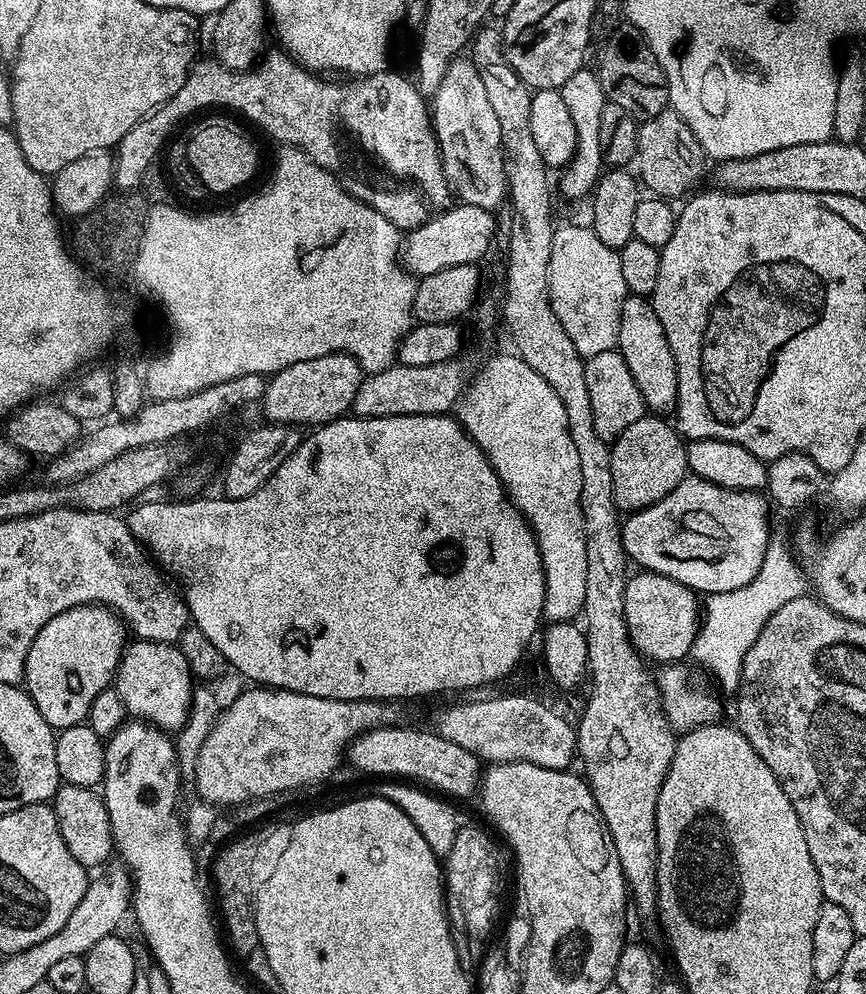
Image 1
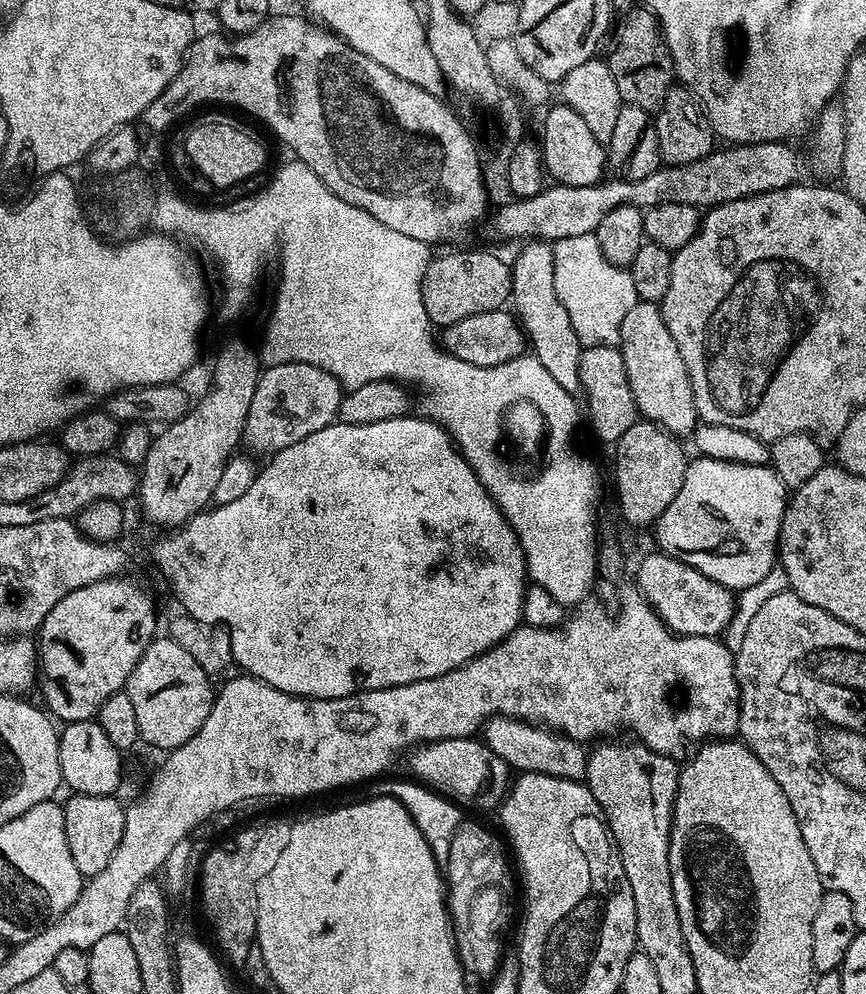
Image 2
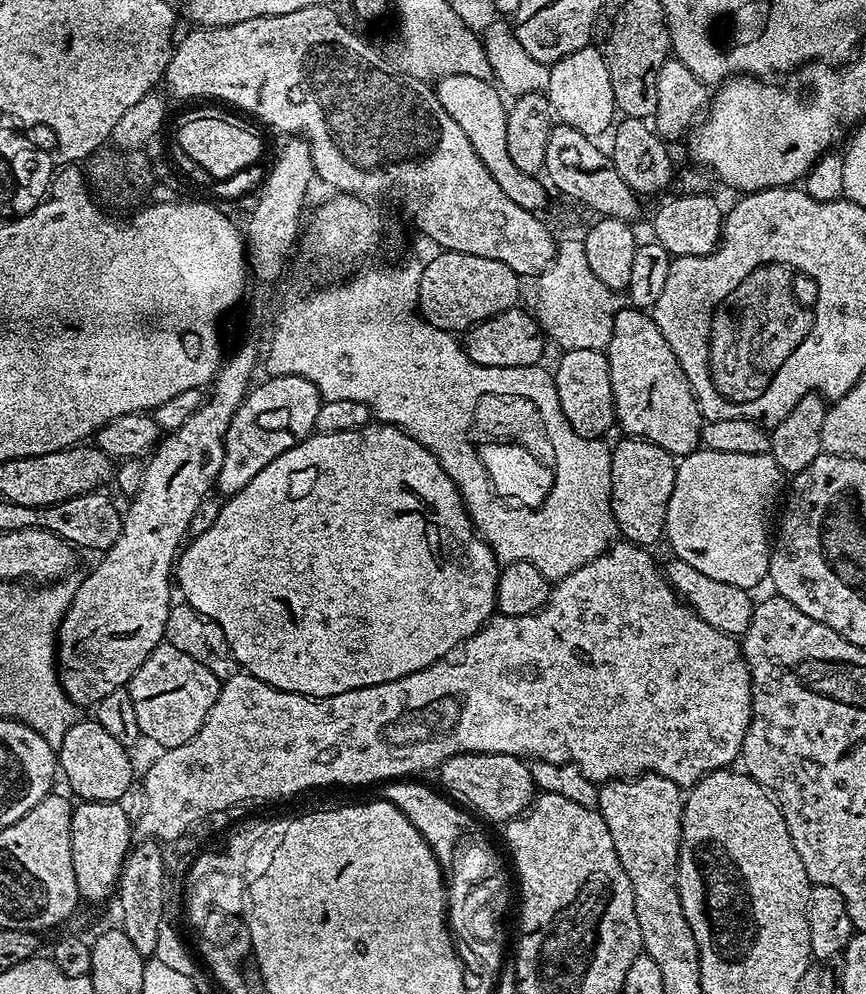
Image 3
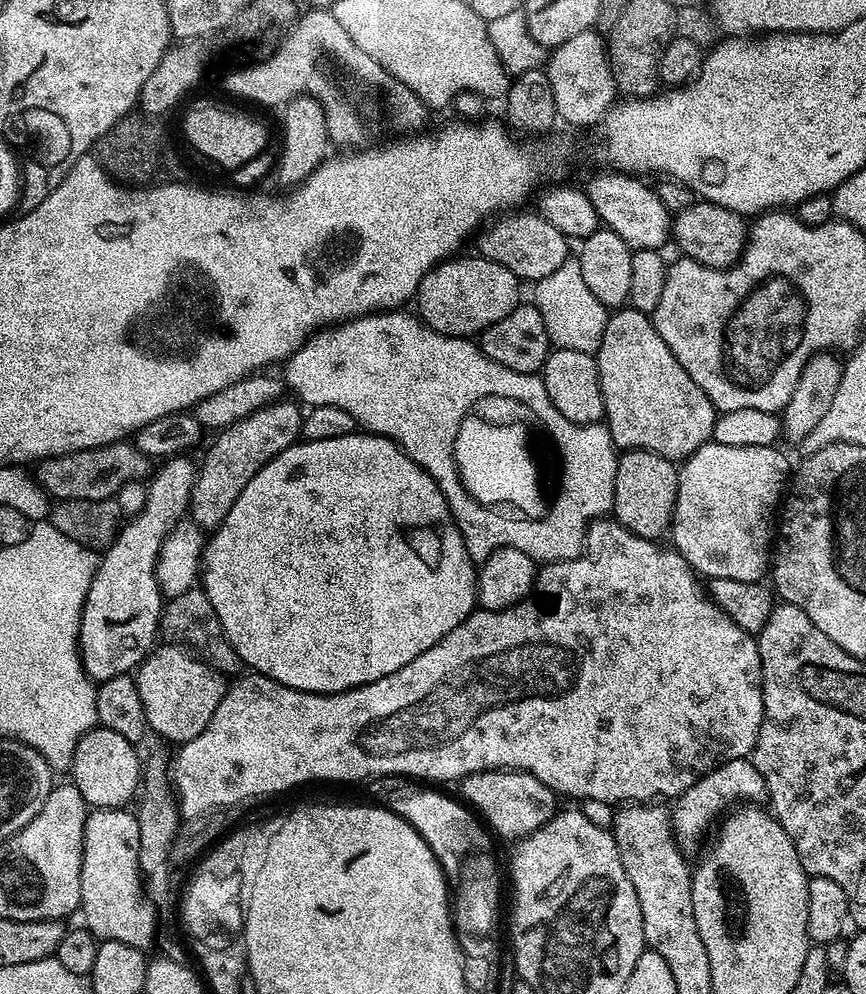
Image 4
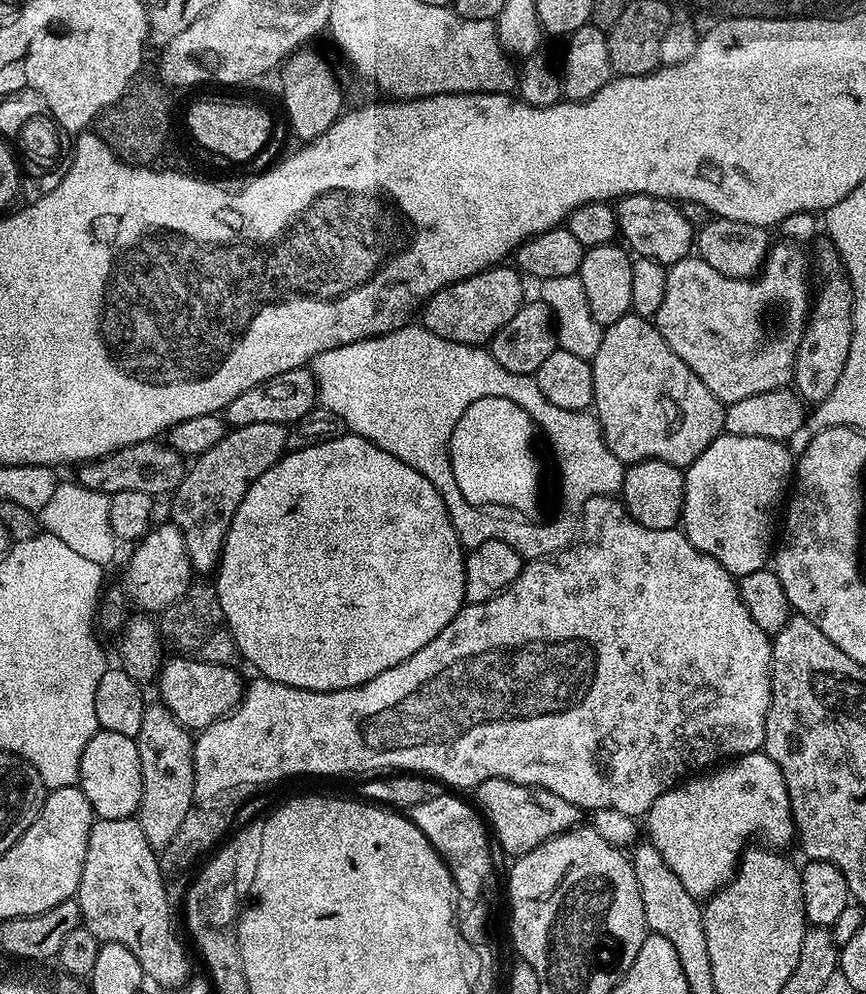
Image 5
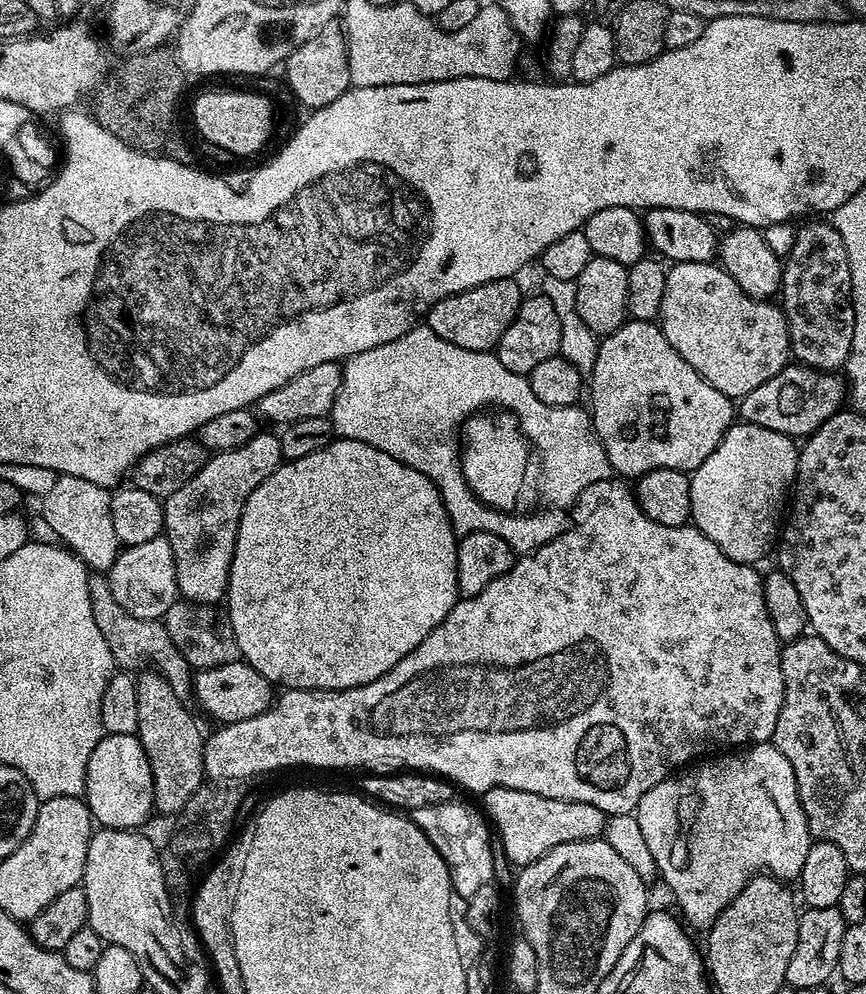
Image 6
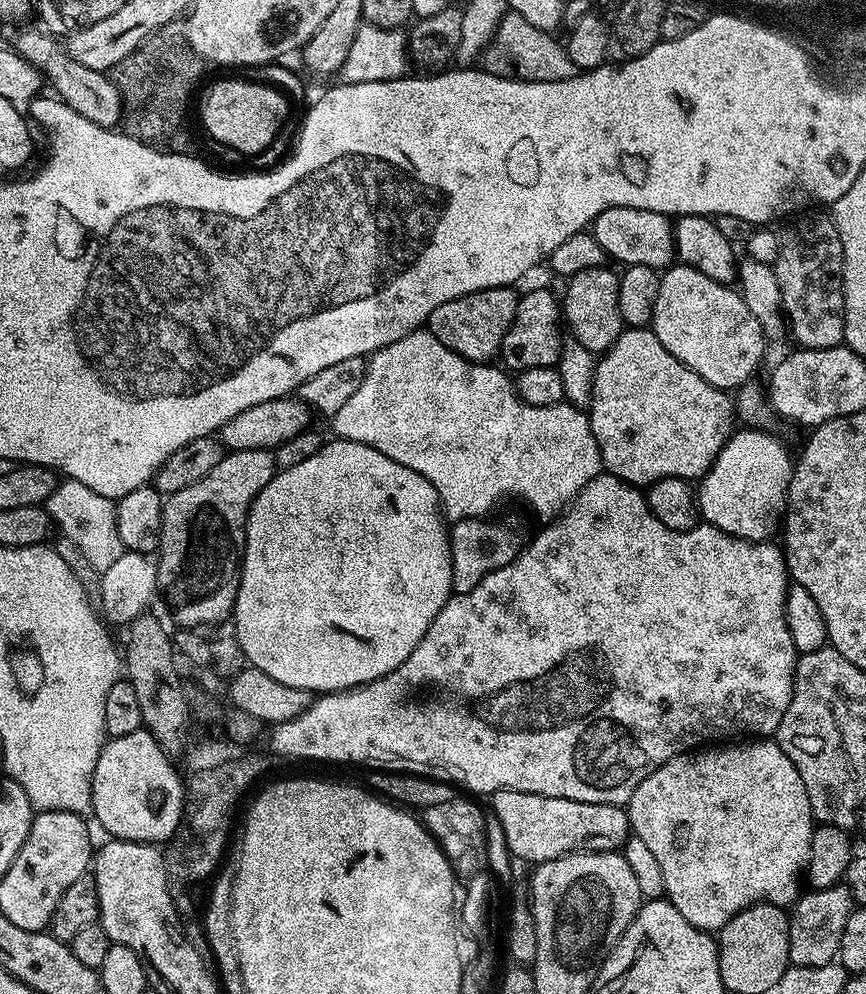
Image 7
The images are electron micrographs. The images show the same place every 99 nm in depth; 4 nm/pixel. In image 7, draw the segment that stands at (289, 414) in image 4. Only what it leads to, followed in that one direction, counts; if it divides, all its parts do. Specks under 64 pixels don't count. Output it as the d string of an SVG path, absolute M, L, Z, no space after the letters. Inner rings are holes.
M269 449L228 452L222 462L218 462L218 466L206 474L206 478L198 478L198 482L178 490L163 501L158 547L160 560L155 561L156 582L159 595L162 600L164 596L180 628L218 624L233 615L240 589L240 565L244 558L244 527L248 512L254 498L270 483L277 471L276 457Z

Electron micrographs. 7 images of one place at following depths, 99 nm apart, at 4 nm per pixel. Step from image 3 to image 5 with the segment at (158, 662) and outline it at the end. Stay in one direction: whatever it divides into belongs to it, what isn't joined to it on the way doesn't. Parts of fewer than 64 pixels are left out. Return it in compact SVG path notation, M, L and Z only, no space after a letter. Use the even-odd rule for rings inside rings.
M179 654L171 658L173 660L165 659L160 668L158 700L170 710L170 714L174 714L174 718L183 728L203 730L239 706L241 698L244 697L246 684L245 681L240 681L235 667L227 664L186 660Z

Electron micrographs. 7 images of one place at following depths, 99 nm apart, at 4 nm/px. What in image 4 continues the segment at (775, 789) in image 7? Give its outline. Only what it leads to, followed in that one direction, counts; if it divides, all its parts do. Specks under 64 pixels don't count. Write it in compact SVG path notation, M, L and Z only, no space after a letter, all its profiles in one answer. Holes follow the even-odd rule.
M751 759L731 760L725 764L719 764L715 770L707 772L702 779L694 782L690 790L675 797L676 808L673 807L671 813L672 827L676 829L676 841L680 843L685 853L691 854L699 846L700 839L707 834L708 827L712 823L713 827L721 814L727 813L729 809L741 802L763 801L765 796L764 779L762 774L758 774Z

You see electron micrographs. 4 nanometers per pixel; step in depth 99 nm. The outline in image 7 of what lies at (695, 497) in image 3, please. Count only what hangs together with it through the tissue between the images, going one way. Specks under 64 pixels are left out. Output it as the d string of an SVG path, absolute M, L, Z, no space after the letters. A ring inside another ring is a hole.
M744 426L733 431L727 442L722 446L718 458L710 466L710 470L699 481L698 503L701 517L707 523L713 524L731 536L740 540L755 540L764 542L769 539L772 531L779 529L782 517L788 503L788 487L794 467L793 453L788 453L788 448L776 436L771 436L764 428Z

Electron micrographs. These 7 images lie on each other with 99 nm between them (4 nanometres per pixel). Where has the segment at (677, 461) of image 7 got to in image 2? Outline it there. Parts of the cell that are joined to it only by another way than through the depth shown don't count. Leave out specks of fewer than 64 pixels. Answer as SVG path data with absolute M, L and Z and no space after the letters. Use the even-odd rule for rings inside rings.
M640 300L626 313L626 318L622 318L618 347L628 393L632 396L637 413L647 423L656 424L677 438L687 437L698 423L692 387L686 366L678 354L678 346L674 346L674 338L670 338L670 330L666 330L659 303Z

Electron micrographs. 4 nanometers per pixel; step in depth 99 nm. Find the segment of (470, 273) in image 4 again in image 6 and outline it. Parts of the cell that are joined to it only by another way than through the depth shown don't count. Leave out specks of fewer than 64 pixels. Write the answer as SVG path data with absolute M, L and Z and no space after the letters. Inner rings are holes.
M515 279L495 280L470 290L462 290L458 294L450 294L428 311L426 326L434 330L438 338L446 338L446 342L462 346L462 350L493 351L502 334L506 334L506 326L514 322L520 309L522 293L516 283Z

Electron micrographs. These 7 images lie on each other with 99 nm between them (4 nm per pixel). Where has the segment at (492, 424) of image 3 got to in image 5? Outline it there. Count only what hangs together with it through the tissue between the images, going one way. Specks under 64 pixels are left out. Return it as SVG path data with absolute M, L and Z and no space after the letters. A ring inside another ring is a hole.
M488 392L488 396L476 396L475 402L484 402L484 400L502 400L508 402L512 406L516 406L518 410L522 410L530 422L530 450L536 462L536 478L534 478L534 508L528 510L520 510L516 506L510 504L502 504L502 502L474 502L470 500L458 478L454 472L454 452L452 452L452 442L454 442L454 434L458 424L462 422L462 418L468 414L468 410L474 406L474 402L469 402L465 408L460 412L460 416L456 417L456 422L452 426L452 432L448 434L448 440L445 440L444 454L448 456L448 472L452 472L452 484L456 484L456 492L460 492L460 496L464 496L464 504L468 508L476 508L476 512L480 512L480 516L488 516L488 520L496 520L496 524L520 524L520 528L548 528L553 524L557 524L559 519L562 518L562 513L565 509L565 499L563 497L563 483L564 469L561 467L560 456L556 456L556 444L552 444L552 436L548 436L548 428L544 428L544 424L540 424L540 420L536 420L536 413L532 413L531 409L523 405L519 400L512 400L512 396L500 396L500 392Z

